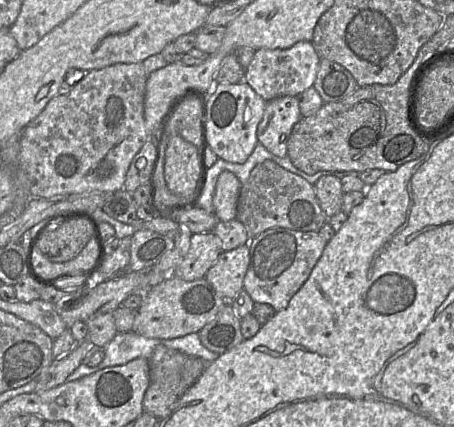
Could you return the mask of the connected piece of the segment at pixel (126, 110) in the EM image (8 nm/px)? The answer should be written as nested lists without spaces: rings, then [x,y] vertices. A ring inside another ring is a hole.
[[[160,53],[143,62],[117,63],[91,70],[74,86],[64,86],[42,112],[19,133],[21,169],[30,179],[32,198],[106,193],[124,188],[130,163],[149,140],[145,127],[144,98],[147,77],[168,63]]]

